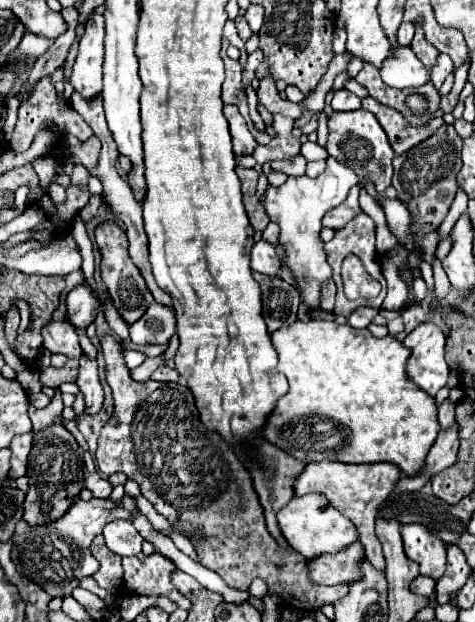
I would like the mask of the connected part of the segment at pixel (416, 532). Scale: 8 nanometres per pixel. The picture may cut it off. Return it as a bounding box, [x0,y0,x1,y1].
[402,526,446,580]

